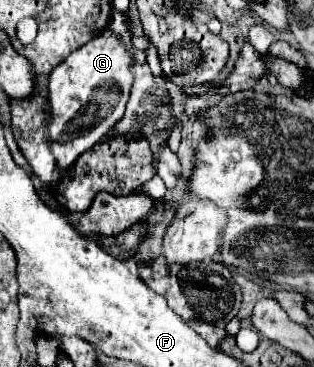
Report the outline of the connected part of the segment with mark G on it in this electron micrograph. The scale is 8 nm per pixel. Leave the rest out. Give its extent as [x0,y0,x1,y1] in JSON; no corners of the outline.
[49,30,135,168]

